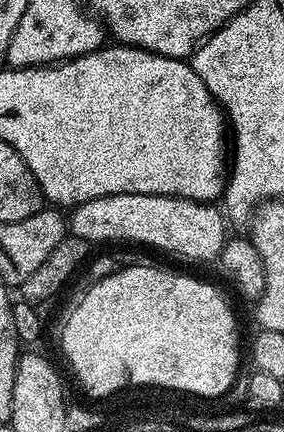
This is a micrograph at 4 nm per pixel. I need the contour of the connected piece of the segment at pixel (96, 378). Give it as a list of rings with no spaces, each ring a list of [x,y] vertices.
[[[128,266],[125,270],[124,267],[117,269],[116,273],[106,276],[106,280],[98,284],[87,287],[83,293],[80,303],[73,308],[72,315],[69,316],[68,323],[60,334],[60,346],[64,349],[64,354],[68,357],[68,362],[72,365],[81,387],[90,388],[91,391],[99,394],[108,392],[113,395],[113,387],[125,383],[150,382],[166,384],[167,387],[177,386],[186,390],[199,390],[210,395],[211,398],[220,398],[231,388],[232,381],[236,378],[236,365],[240,362],[240,350],[236,347],[236,318],[232,315],[227,300],[210,283],[203,282],[200,278],[191,278],[188,274],[179,274],[176,270],[163,270],[160,266]]]

